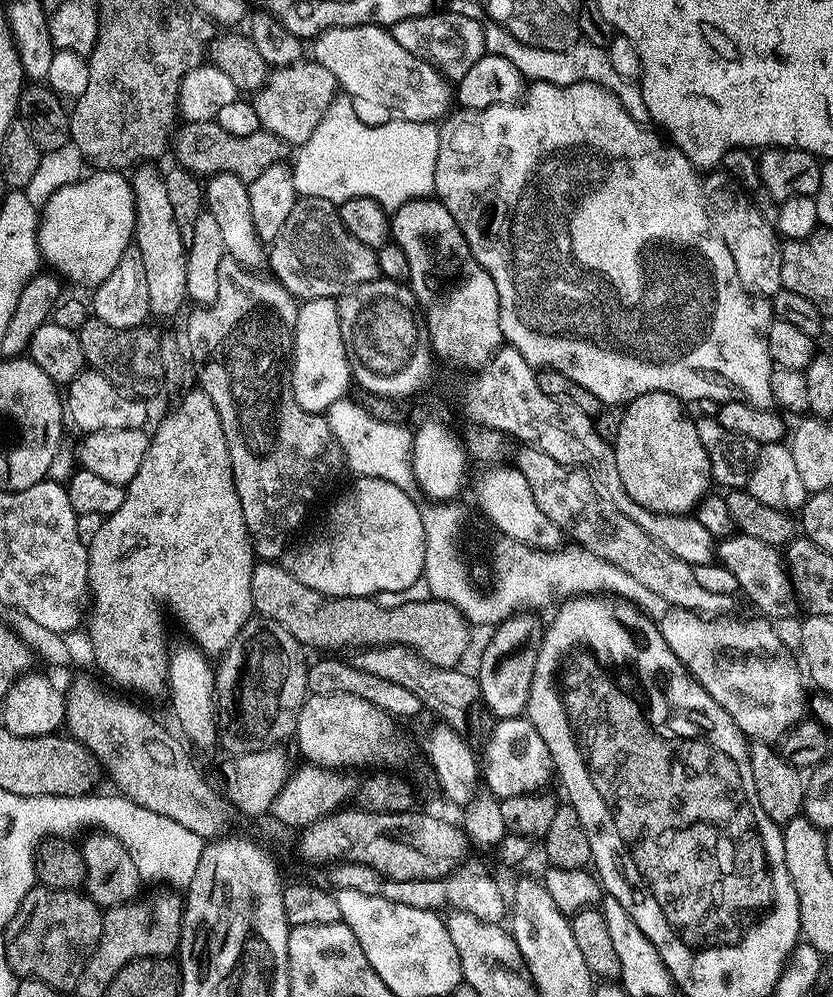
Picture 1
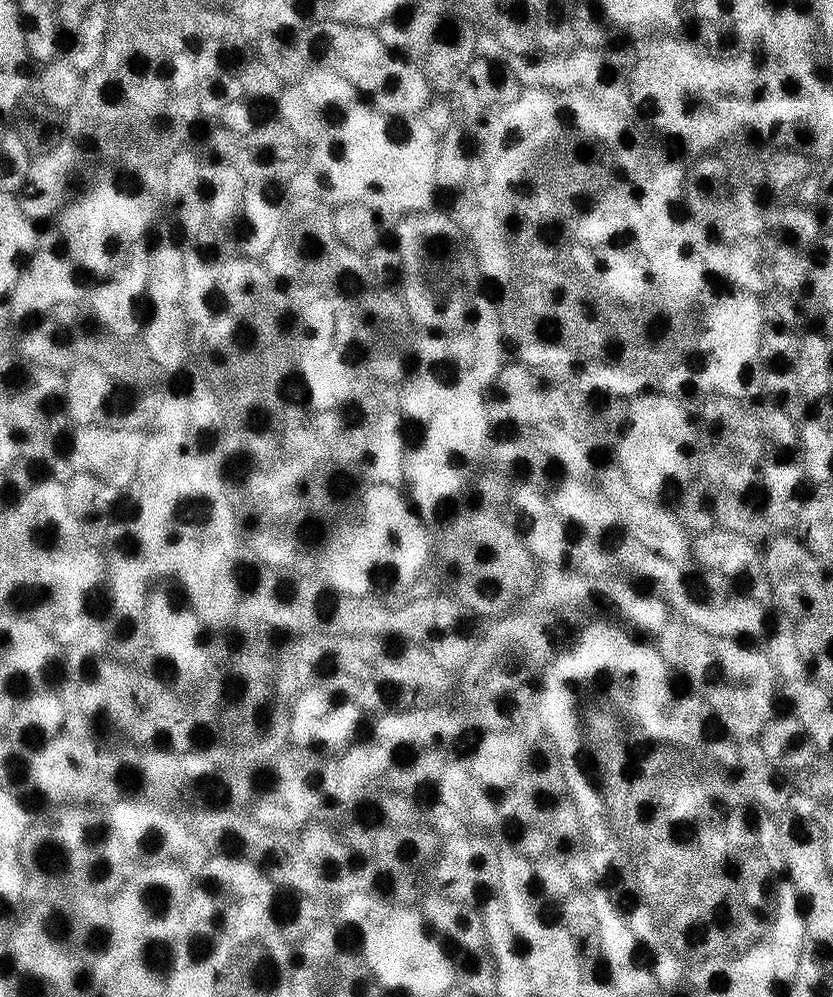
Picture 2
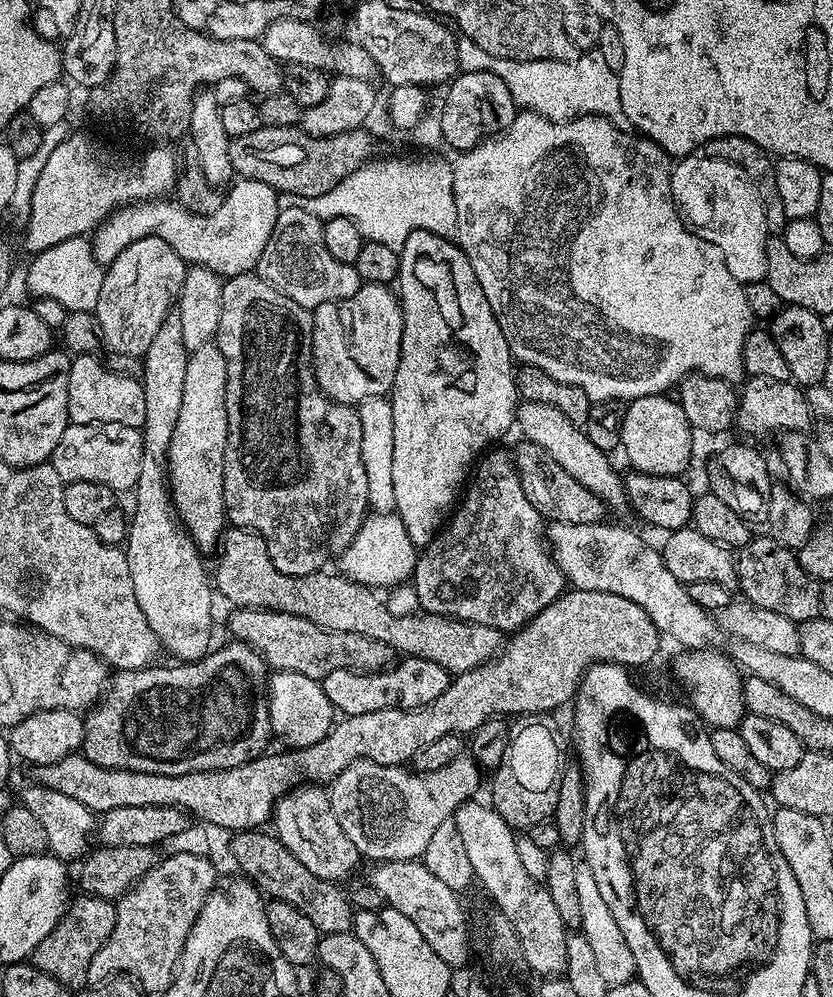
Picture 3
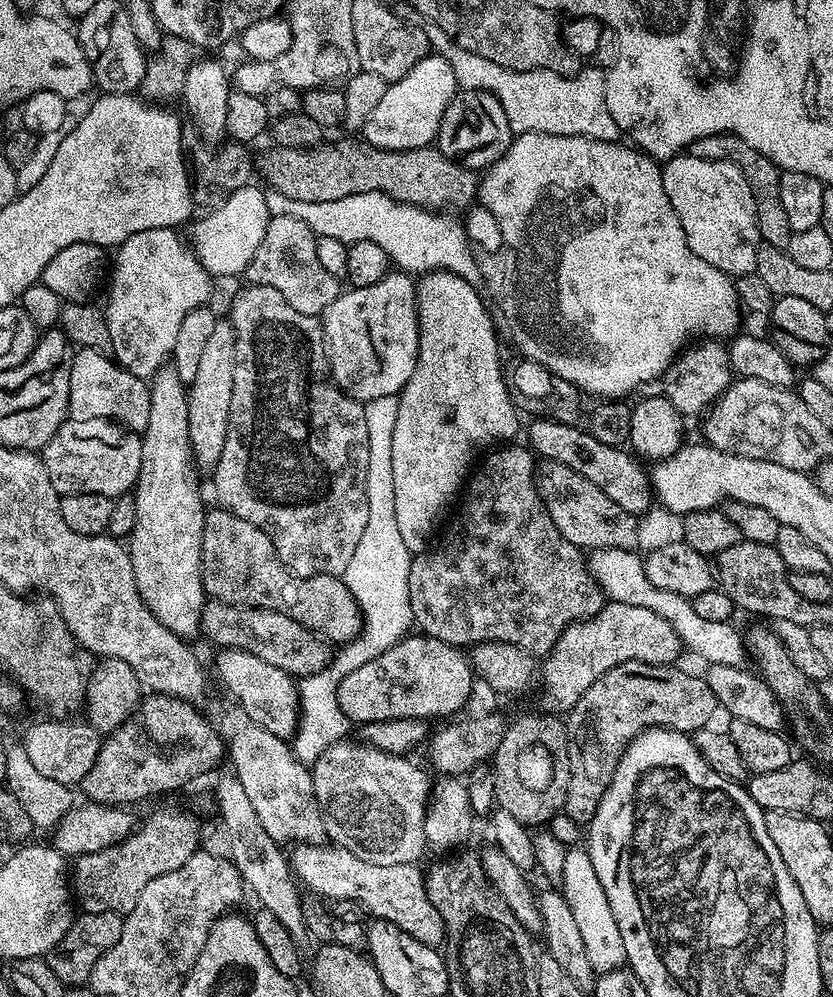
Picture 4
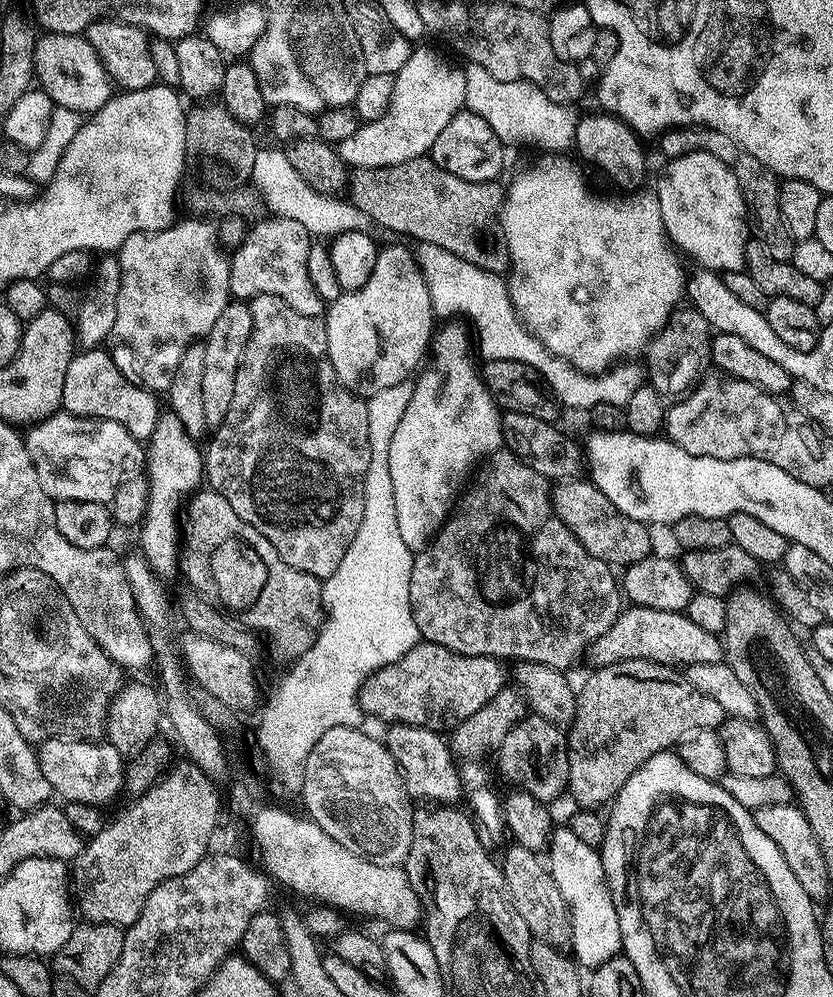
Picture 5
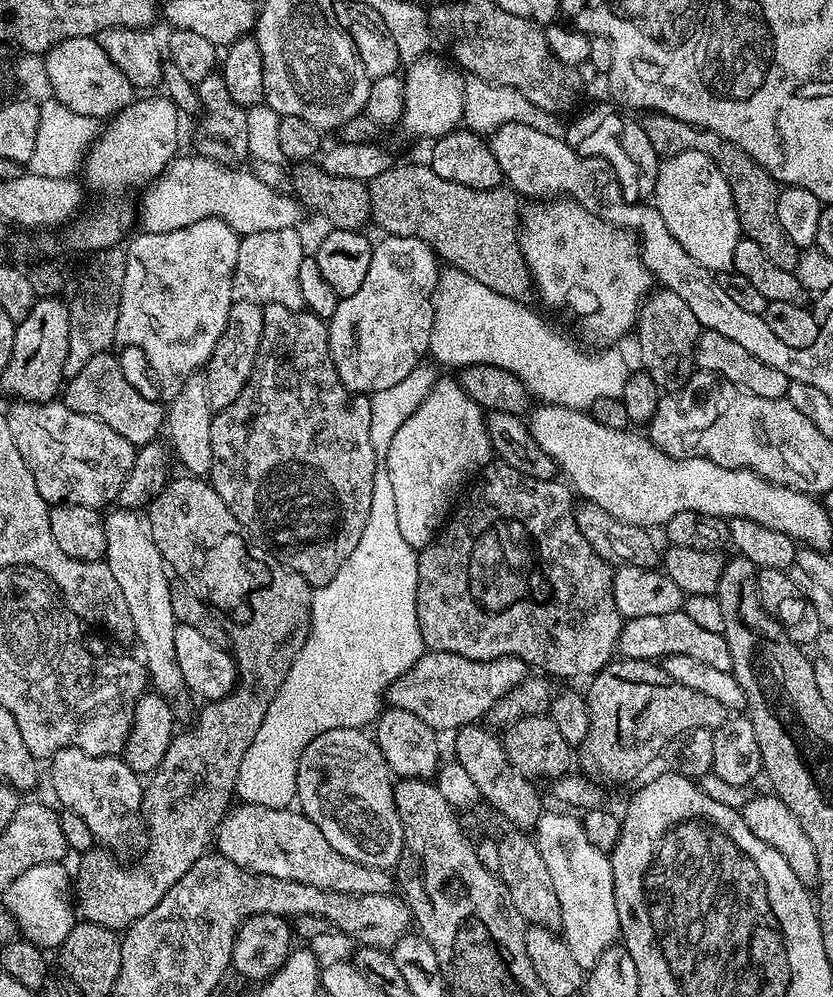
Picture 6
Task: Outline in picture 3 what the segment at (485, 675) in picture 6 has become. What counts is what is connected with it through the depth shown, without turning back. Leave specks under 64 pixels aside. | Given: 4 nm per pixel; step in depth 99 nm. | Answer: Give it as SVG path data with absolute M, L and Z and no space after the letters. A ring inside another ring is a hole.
M417 656L407 657L406 662L397 672L381 670L375 674L334 670L323 678L324 693L332 703L333 709L344 716L370 714L370 710L387 708L418 708L421 704L434 702L449 683L449 673L442 666Z

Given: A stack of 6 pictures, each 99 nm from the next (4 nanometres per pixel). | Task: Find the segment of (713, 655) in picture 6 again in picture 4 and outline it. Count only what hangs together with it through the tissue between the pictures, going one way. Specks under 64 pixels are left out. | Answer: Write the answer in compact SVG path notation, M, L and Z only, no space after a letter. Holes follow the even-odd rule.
M605 603L589 620L575 620L558 638L558 642L543 657L542 680L544 676L544 704L549 713L567 714L572 707L606 674L606 670L614 670L614 666L622 666L622 662L646 662L647 664L675 665L682 653L682 645L678 634L674 634L674 626L654 614L654 610L646 610L646 606L626 606L625 604Z

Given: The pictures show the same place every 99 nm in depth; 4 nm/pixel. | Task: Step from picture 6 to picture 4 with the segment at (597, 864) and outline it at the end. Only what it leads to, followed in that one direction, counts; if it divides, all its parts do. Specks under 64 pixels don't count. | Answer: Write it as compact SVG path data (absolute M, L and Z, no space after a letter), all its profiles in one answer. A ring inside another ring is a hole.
M587 847L568 848L558 888L564 893L566 906L570 906L574 914L582 942L586 945L586 955L590 957L590 966L594 966L598 974L625 967L628 958L626 942L622 942L622 933L618 930L618 922L614 922L614 910L610 910L610 902L606 902L606 890L602 890L602 882L598 882L598 874L594 874L594 862L590 862Z

